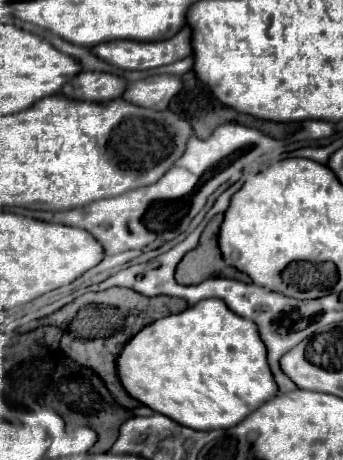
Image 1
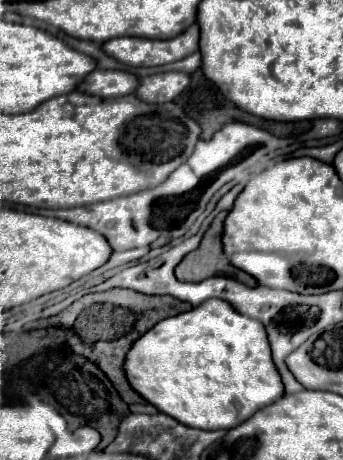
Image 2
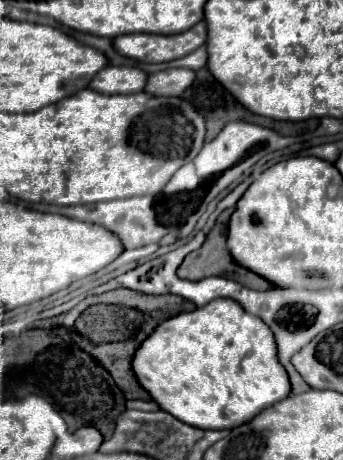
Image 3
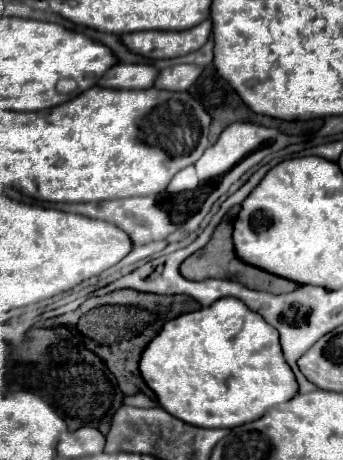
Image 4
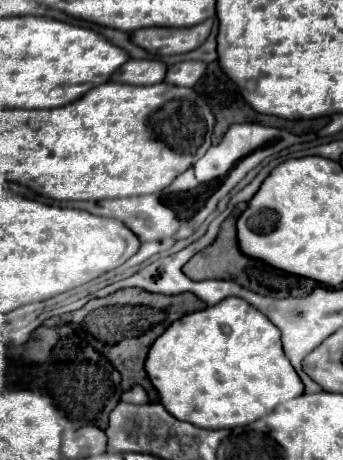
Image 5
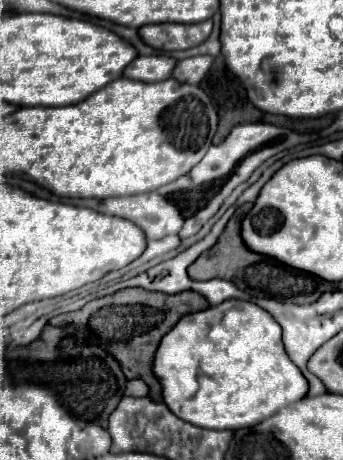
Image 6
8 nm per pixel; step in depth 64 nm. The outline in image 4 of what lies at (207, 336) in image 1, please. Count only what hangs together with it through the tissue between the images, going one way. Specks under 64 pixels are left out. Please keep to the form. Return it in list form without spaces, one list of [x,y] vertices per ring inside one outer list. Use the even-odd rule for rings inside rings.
[[[220,298],[208,308],[166,322],[160,334],[144,350],[140,372],[168,414],[202,428],[234,428],[236,424],[258,420],[268,408],[298,394],[298,382],[284,360],[278,332],[238,298]]]

